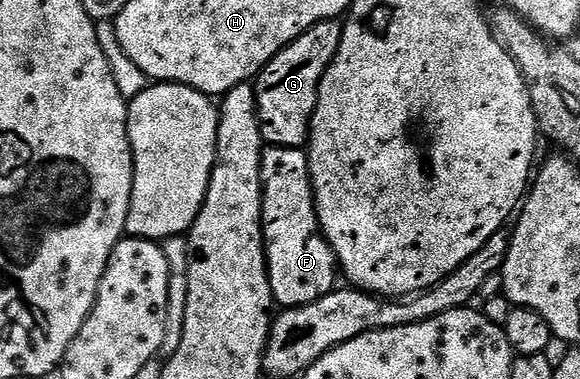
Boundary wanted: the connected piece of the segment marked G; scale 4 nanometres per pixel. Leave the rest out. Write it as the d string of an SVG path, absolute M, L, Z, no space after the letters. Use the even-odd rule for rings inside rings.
M330 18L313 24L297 40L293 40L273 60L269 60L254 83L259 109L261 136L267 146L303 148L311 136L311 121L319 99L319 85L341 48L343 22Z

